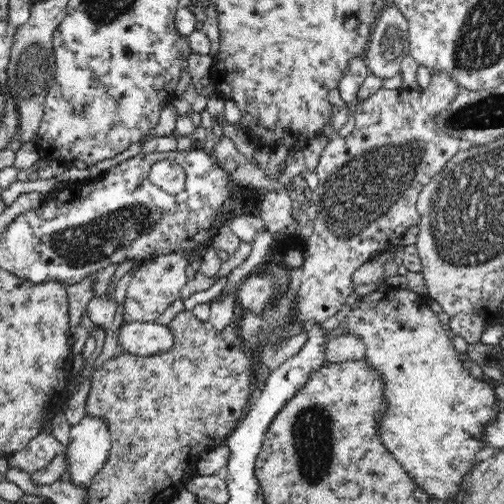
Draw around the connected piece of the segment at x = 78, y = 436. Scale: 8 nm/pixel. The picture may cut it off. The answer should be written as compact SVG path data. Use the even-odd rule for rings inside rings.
M84 416L71 426L66 448L64 455L68 459L70 483L88 485L110 454L108 423L100 417Z

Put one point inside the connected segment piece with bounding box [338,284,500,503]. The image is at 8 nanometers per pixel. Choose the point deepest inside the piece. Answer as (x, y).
(435, 413)

